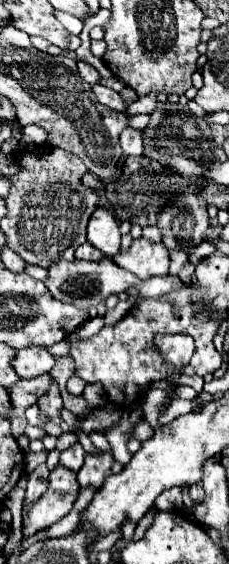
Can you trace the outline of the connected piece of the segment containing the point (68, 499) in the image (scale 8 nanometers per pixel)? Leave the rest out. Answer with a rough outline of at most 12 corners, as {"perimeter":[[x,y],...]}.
{"perimeter":[[59,465],[49,489],[25,505],[23,535],[47,529],[71,511],[79,485]]}

